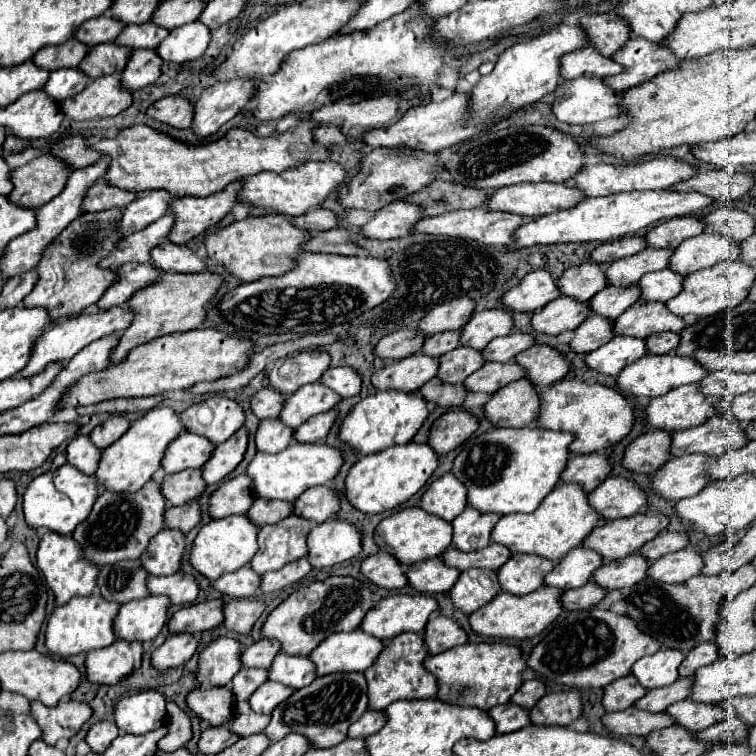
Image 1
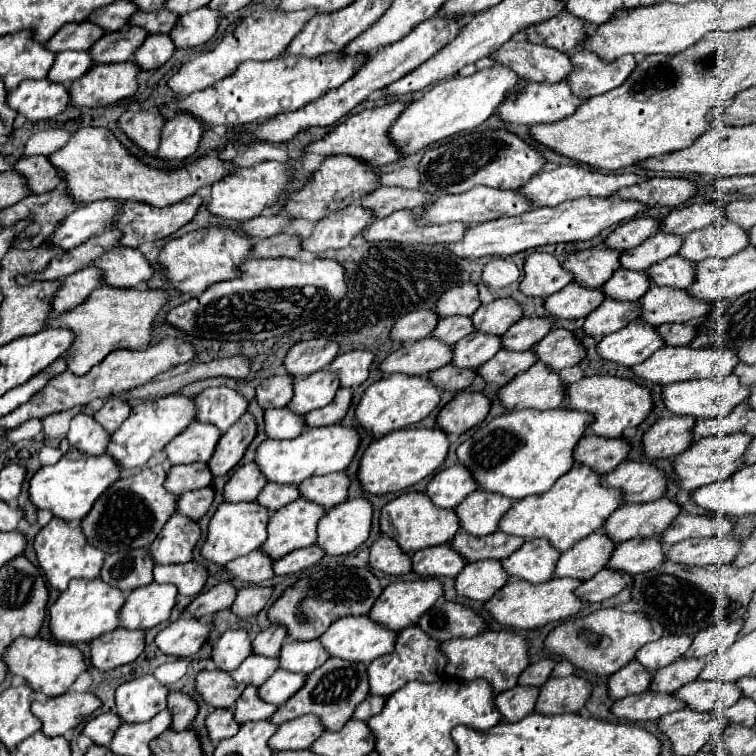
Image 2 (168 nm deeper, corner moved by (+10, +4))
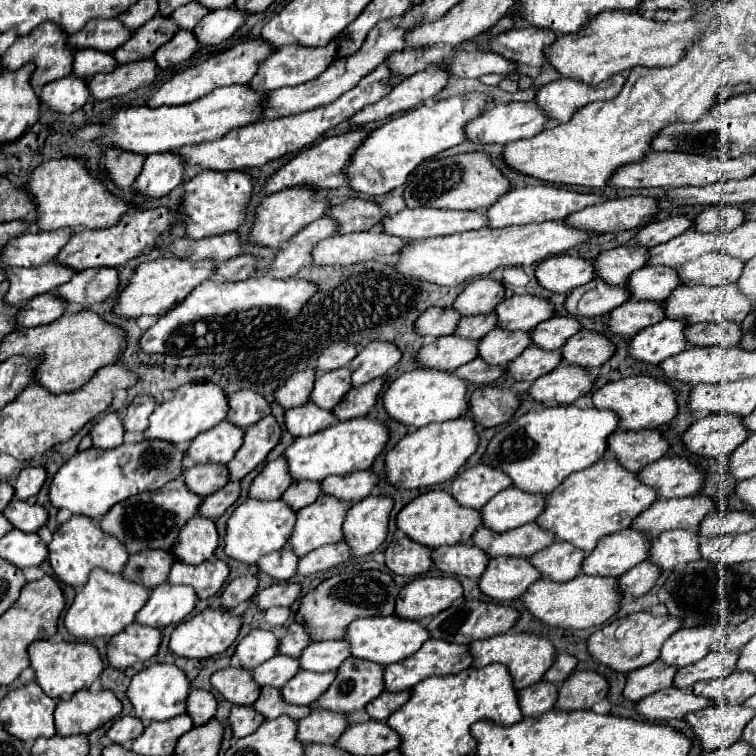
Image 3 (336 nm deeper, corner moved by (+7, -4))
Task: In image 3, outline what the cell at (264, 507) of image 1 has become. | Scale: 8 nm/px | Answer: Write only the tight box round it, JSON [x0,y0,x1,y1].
[281,482,321,512]

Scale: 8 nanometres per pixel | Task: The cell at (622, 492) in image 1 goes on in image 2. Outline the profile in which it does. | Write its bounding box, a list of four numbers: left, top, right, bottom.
[604,460,668,502]

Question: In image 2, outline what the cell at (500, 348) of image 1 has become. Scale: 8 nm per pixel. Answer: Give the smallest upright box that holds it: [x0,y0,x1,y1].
[504,318,554,350]

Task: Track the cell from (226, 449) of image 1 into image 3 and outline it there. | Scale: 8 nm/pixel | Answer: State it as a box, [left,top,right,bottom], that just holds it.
[227,416,281,480]

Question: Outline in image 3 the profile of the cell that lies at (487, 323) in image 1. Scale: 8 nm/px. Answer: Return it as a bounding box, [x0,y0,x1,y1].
[495,296,553,332]

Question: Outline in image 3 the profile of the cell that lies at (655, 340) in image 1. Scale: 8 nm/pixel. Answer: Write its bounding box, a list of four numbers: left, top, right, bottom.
[685,322,741,346]

